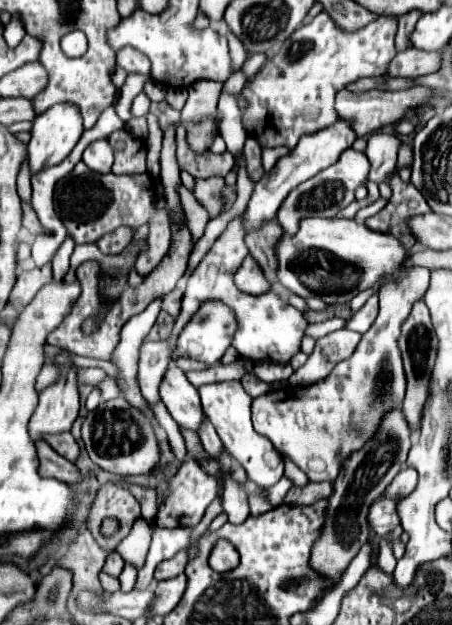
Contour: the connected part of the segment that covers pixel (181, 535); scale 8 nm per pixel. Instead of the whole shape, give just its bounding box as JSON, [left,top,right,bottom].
[137,527,191,589]

